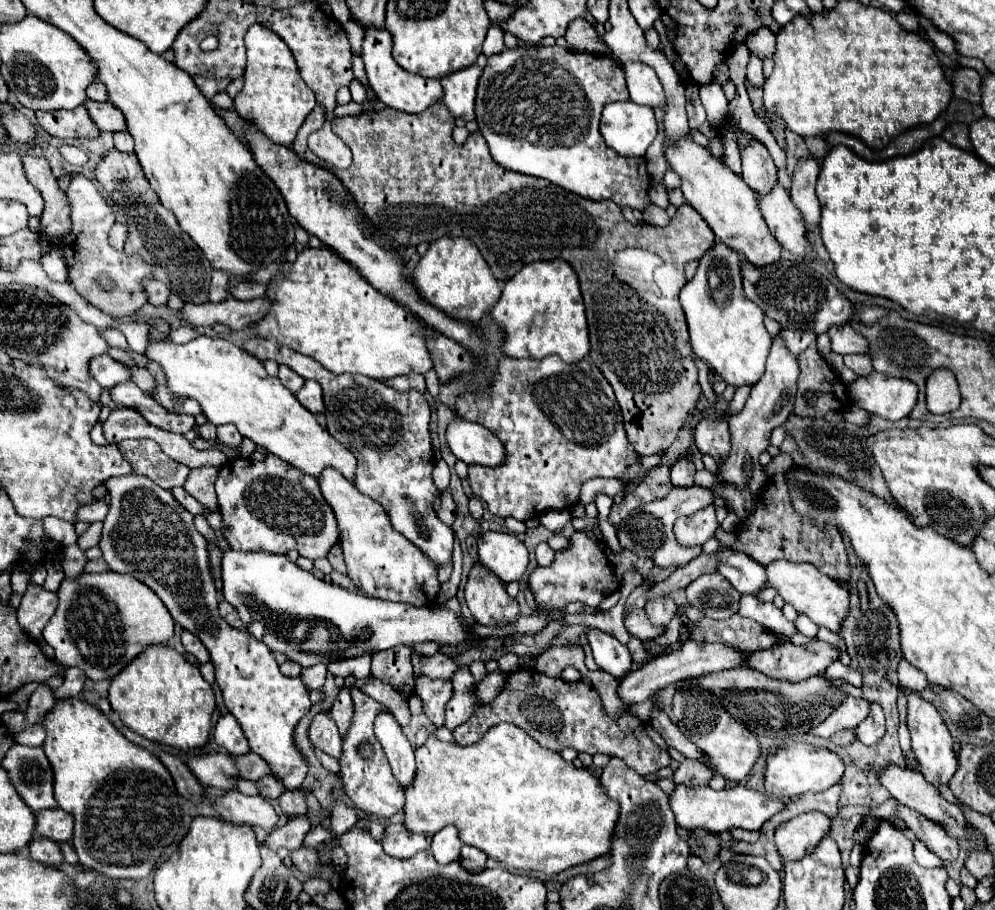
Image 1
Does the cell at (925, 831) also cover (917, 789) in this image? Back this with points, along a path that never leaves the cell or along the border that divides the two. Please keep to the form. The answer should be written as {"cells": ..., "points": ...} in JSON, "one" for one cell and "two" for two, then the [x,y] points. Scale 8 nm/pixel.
{"cells":"two","points":[[899,804],[904,804],[916,810],[919,814],[923,814],[929,820],[940,824],[948,832],[949,836],[958,840]]}

